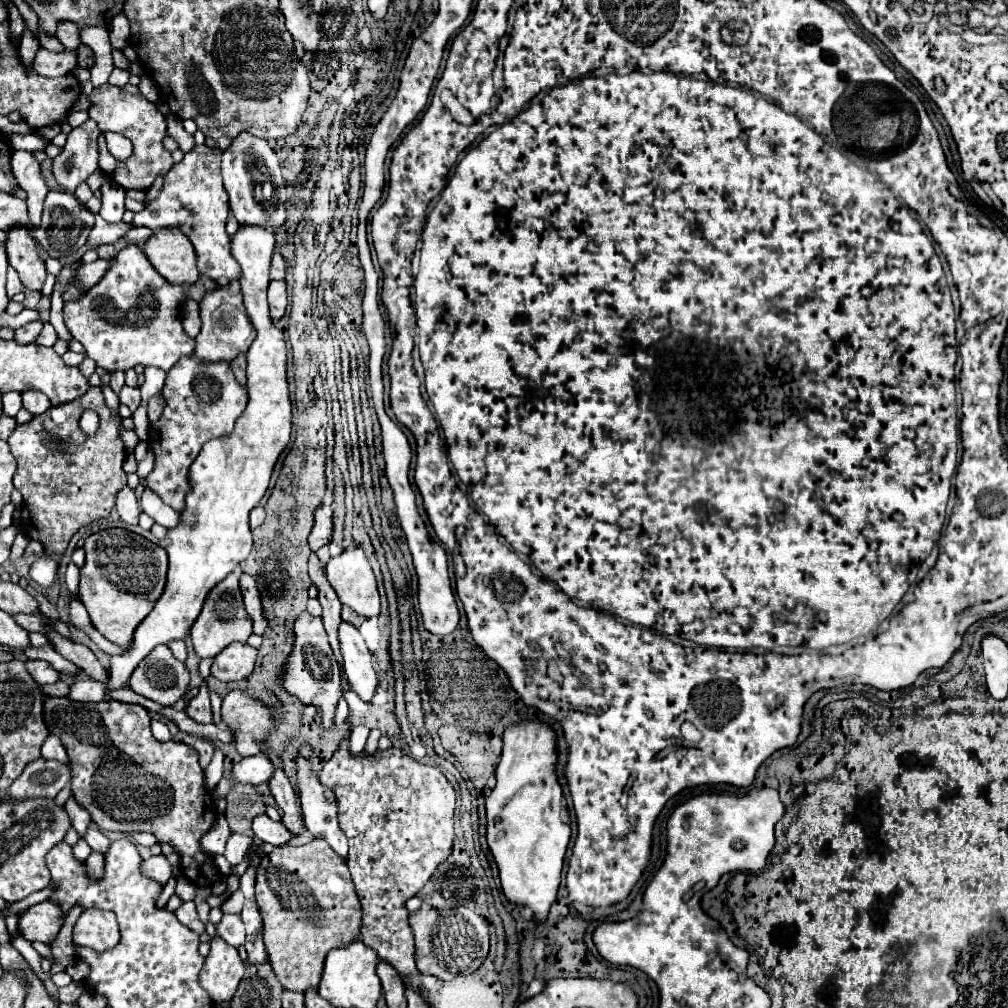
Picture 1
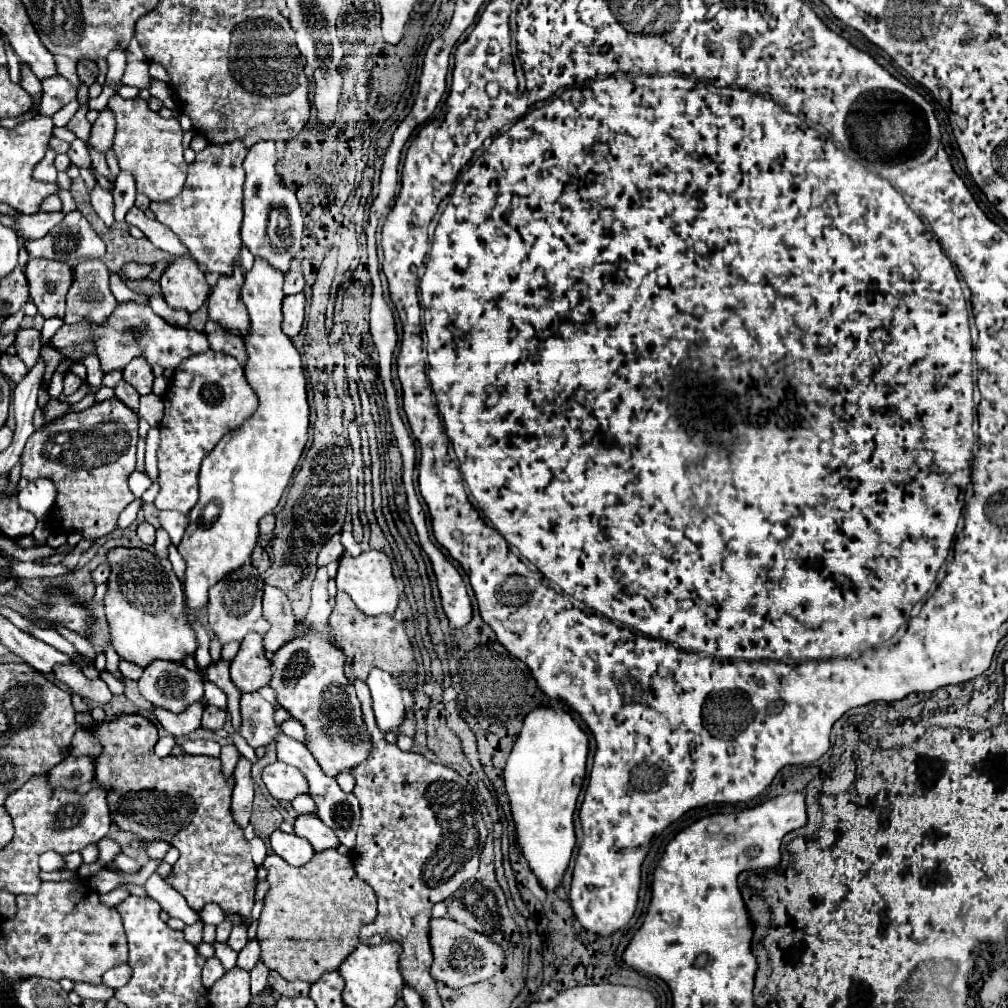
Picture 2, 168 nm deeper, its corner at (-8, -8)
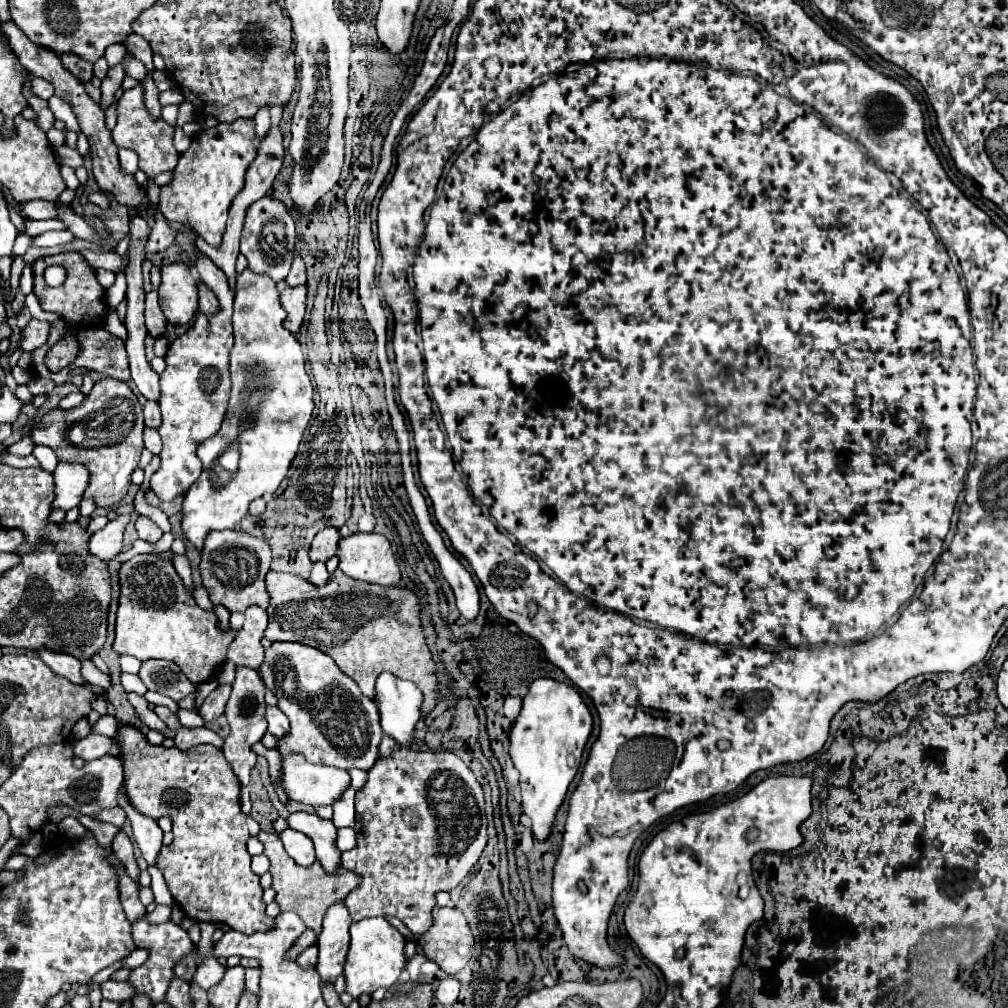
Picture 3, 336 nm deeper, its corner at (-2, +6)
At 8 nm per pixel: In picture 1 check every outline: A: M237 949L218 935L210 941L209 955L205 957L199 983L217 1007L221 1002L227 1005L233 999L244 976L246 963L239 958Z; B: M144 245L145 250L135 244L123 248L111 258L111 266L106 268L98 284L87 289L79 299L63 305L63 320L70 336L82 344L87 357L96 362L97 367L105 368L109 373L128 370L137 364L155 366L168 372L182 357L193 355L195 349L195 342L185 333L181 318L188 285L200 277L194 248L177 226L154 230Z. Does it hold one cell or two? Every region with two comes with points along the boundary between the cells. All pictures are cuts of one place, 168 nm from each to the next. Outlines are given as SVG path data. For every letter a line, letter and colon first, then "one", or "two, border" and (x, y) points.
A: one
B: two, border (143, 250), (142, 252), (154, 269), (168, 282), (187, 285)

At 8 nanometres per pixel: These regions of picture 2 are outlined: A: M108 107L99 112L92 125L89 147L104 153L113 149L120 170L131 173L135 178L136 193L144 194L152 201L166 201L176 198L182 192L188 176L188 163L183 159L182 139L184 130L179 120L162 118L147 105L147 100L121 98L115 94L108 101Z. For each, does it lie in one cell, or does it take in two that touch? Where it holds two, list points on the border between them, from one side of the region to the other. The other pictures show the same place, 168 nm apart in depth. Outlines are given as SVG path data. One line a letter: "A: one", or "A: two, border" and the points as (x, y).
A: two, border (107, 107), (111, 110), (115, 119), (115, 130), (111, 140), (112, 148)

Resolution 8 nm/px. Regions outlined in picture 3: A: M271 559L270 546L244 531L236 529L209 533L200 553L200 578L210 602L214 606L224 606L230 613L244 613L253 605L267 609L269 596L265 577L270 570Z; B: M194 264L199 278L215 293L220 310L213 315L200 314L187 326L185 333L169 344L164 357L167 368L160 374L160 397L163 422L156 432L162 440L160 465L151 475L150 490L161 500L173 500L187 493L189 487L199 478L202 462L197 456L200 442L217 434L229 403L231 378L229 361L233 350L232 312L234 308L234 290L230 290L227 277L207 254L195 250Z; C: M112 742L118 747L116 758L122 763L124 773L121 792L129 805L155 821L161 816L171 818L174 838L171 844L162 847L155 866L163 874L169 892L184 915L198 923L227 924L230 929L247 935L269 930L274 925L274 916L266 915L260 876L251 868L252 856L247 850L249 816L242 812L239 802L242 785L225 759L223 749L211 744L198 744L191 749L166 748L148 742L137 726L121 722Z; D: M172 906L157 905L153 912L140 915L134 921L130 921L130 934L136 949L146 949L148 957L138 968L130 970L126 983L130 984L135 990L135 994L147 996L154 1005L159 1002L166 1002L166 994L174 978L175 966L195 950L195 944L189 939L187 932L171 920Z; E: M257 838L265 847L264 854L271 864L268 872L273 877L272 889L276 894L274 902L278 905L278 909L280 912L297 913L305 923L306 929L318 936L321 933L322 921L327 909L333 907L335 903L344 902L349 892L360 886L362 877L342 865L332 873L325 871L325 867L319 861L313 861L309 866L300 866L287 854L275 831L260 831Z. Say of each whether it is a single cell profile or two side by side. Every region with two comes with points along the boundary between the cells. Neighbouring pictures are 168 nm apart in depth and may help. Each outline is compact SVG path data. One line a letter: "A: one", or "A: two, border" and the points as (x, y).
A: one
B: one
C: one
D: two, border (147, 914), (146, 917), (152, 923), (169, 920)
E: one

